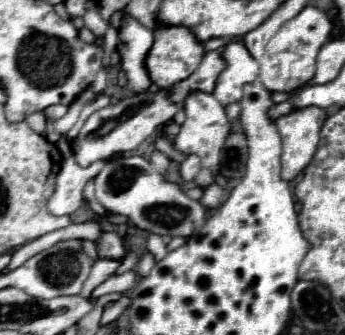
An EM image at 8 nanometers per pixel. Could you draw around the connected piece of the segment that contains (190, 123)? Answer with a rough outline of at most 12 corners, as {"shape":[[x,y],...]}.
{"shape":[[206,92],[184,98],[186,120],[174,146],[198,154],[196,184],[220,170],[232,132],[224,106]]}

